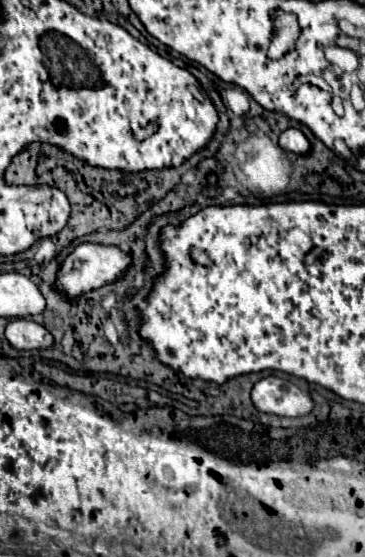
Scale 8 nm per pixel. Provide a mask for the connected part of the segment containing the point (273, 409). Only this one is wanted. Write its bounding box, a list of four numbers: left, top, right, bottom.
[251,375,315,416]

